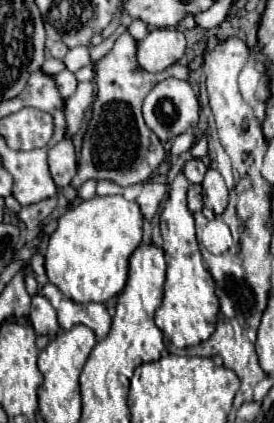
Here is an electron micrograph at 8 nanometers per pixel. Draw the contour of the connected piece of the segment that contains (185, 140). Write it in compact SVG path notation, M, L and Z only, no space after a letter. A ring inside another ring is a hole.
M187 131L183 135L179 135L175 141L173 141L173 147L171 147L171 155L179 155L183 151L189 151L191 145L193 145L195 137L193 137L193 131Z

